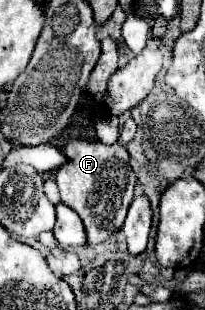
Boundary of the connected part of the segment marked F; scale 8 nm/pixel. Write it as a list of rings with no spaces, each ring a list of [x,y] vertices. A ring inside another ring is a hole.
[[[69,141],[63,153],[67,161],[55,173],[61,201],[83,219],[89,245],[103,243],[123,227],[129,203],[133,199],[137,177],[131,167],[131,157],[121,143],[103,145],[97,141]]]

